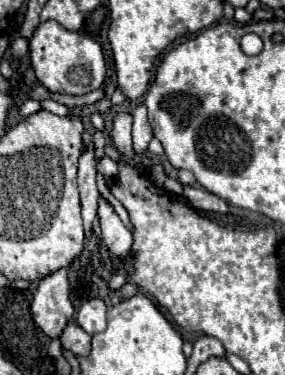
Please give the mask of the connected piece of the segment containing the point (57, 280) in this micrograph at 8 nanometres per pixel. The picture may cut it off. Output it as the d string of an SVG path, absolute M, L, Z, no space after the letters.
M58 269L56 273L38 281L34 299L30 303L30 313L34 323L50 338L61 336L74 315L68 269Z

